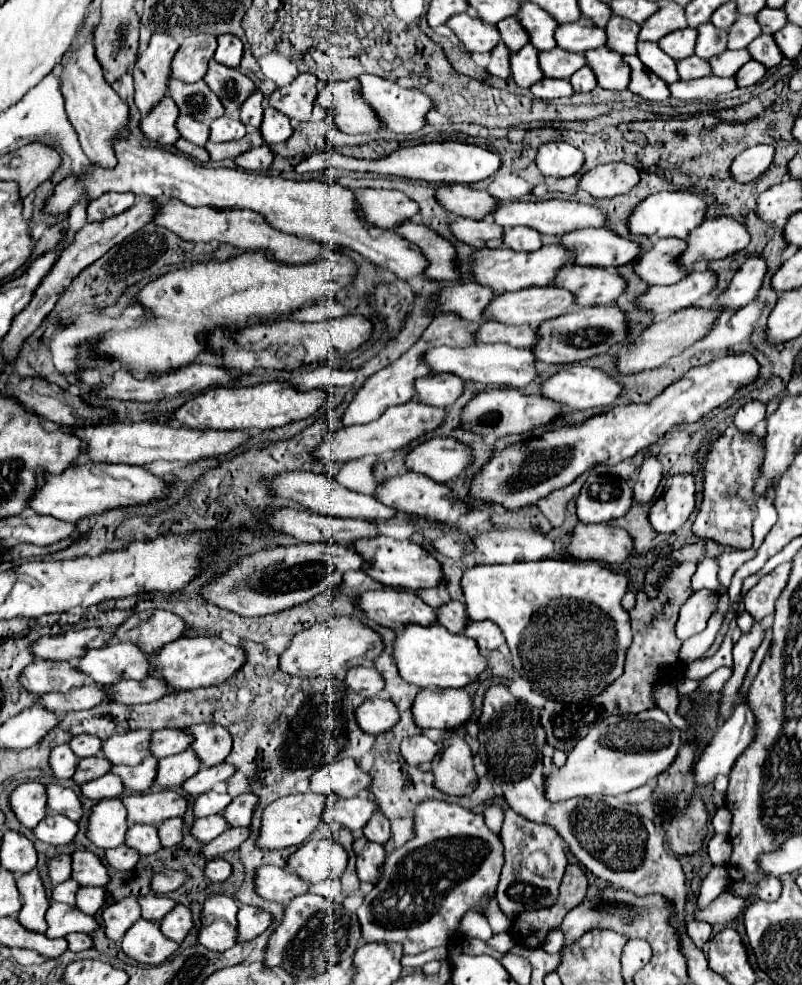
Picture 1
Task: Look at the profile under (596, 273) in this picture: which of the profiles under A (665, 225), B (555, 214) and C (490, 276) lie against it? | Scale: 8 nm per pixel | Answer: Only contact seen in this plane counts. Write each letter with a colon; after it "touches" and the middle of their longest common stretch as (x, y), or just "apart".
A: apart
B: apart
C: touches (560, 270)

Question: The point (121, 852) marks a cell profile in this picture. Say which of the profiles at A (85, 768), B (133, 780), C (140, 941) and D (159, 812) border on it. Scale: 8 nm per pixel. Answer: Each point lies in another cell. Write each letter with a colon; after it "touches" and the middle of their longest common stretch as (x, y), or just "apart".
A: apart
B: apart
C: apart
D: apart

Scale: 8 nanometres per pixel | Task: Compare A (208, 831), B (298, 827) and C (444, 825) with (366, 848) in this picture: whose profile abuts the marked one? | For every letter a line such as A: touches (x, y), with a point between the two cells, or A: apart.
A: apart
B: apart
C: touches (381, 869)

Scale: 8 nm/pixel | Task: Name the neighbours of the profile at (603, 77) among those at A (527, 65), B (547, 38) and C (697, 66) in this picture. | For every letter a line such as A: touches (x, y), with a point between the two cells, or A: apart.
A: apart
B: apart
C: apart

